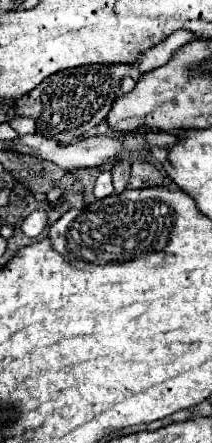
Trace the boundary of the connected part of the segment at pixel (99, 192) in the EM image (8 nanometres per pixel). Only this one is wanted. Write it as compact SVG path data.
M103 170L101 174L99 174L99 178L95 180L95 190L93 190L93 194L95 194L95 198L99 200L99 198L105 198L105 196L111 196L115 190L113 190L113 184L111 184L111 172L109 170Z

